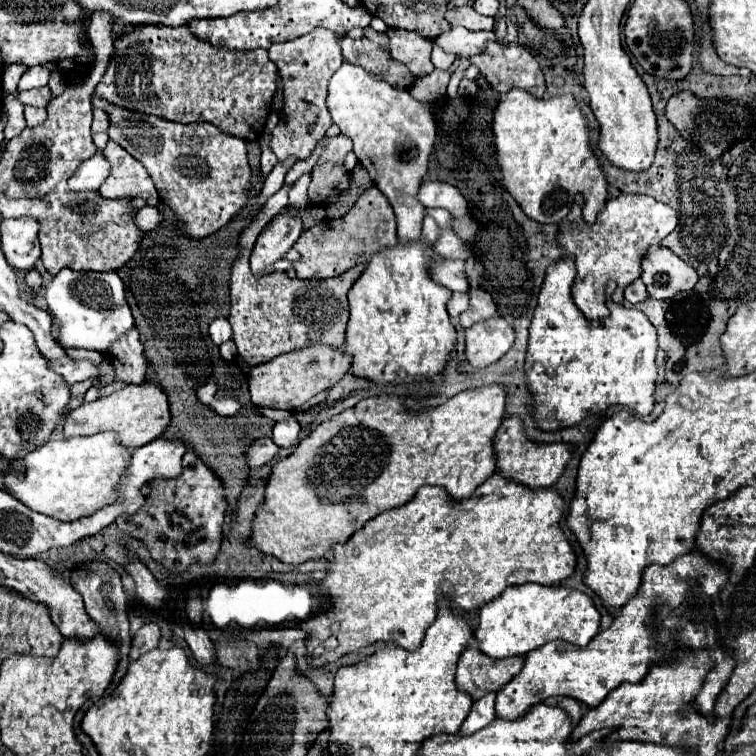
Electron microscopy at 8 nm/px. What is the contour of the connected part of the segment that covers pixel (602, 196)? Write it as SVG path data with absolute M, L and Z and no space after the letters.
M511 89L499 101L499 107L493 115L493 135L497 147L497 159L503 173L503 185L507 191L519 201L521 209L527 217L539 223L559 223L567 217L569 209L573 207L575 195L583 193L585 205L583 218L587 223L595 223L597 215L605 209L607 195L609 195L609 181L605 177L605 169L601 167L599 157L593 153L589 137L591 127L579 107L579 101L573 95L559 95L547 99L535 99L531 93L523 89Z

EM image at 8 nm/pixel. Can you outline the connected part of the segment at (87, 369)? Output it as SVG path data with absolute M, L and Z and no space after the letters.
M63 359L63 361L49 361L49 367L57 371L69 385L73 385L75 381L83 381L91 375L97 375L97 367L93 365L92 361Z

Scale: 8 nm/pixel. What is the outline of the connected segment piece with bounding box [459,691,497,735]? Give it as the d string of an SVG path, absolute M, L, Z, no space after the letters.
M489 693L477 701L473 701L473 707L471 707L471 713L467 715L467 719L463 721L459 733L461 735L471 735L479 729L483 729L485 725L489 725L497 715L495 715L495 697L497 693Z

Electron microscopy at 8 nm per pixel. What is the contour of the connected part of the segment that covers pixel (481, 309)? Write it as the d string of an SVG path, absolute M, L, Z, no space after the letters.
M471 289L469 297L471 297L469 309L459 315L459 321L463 327L471 327L471 325L475 325L483 319L489 319L497 313L497 307L495 307L491 295L485 293L483 289Z

